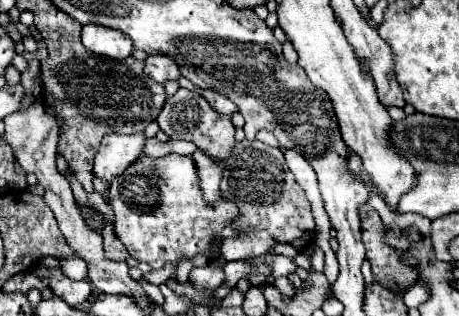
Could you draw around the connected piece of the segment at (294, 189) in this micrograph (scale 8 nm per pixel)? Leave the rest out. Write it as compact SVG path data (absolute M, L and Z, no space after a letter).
M244 139L236 143L232 155L226 161L220 191L226 199L232 199L244 215L244 219L236 223L238 233L254 233L258 229L266 229L278 243L292 243L298 249L314 243L316 225L310 213L310 201L288 169L280 147L270 147L256 139Z

